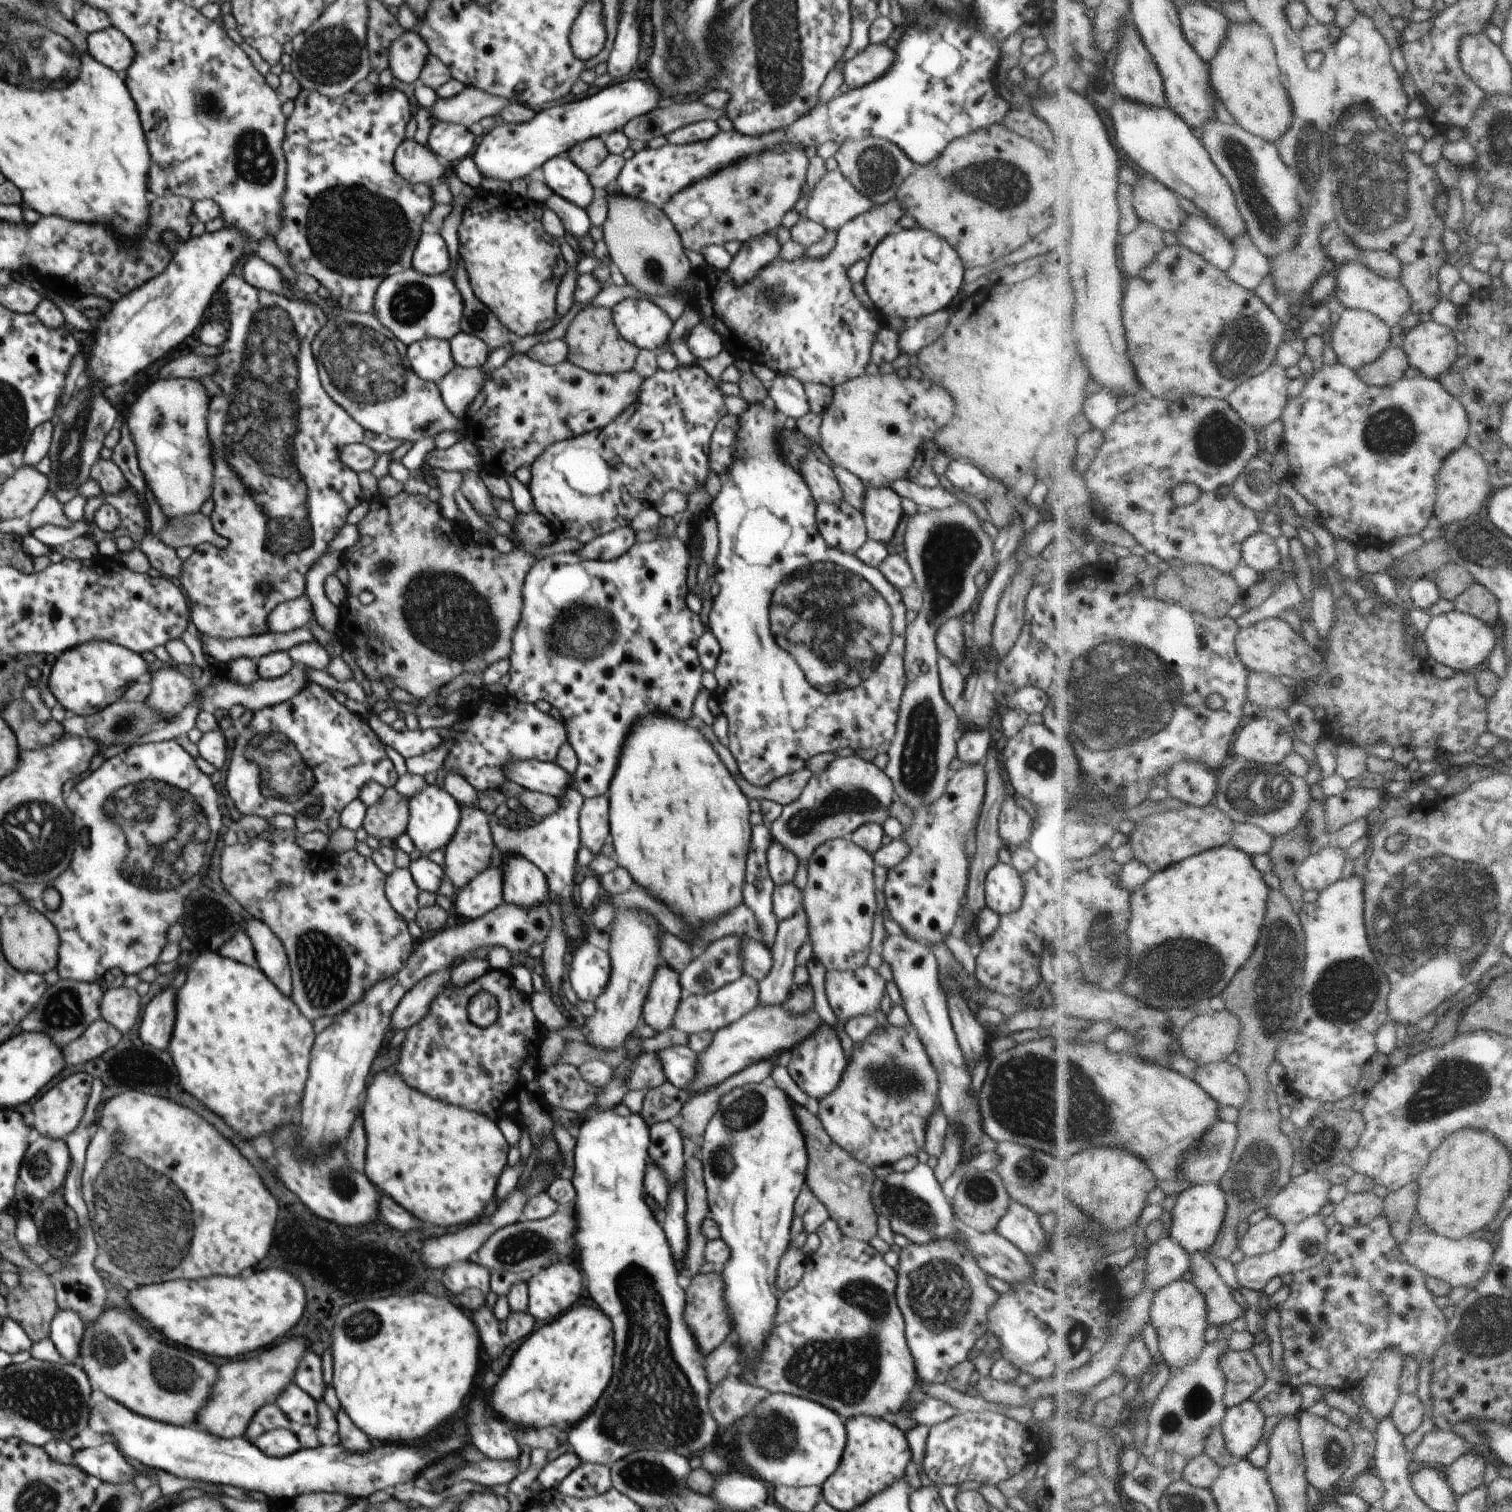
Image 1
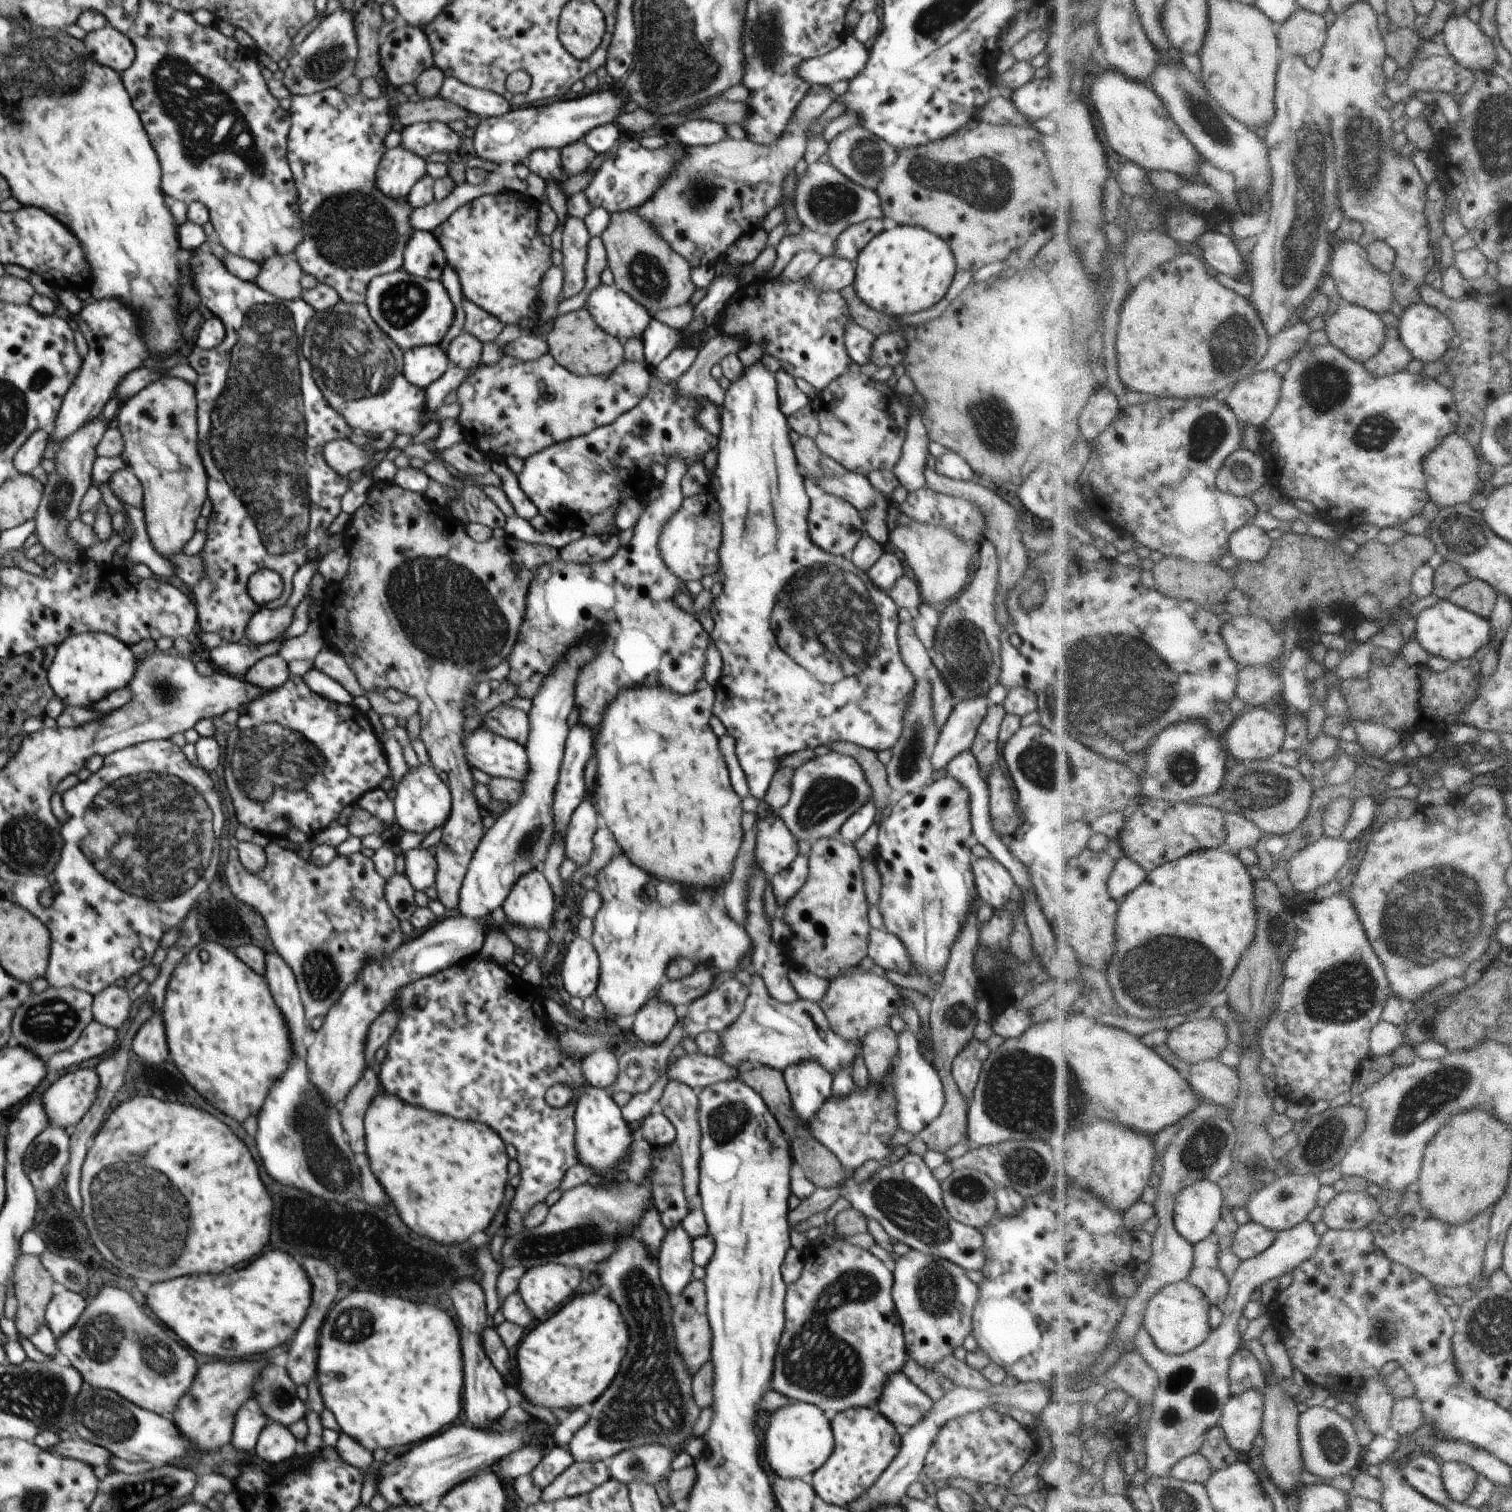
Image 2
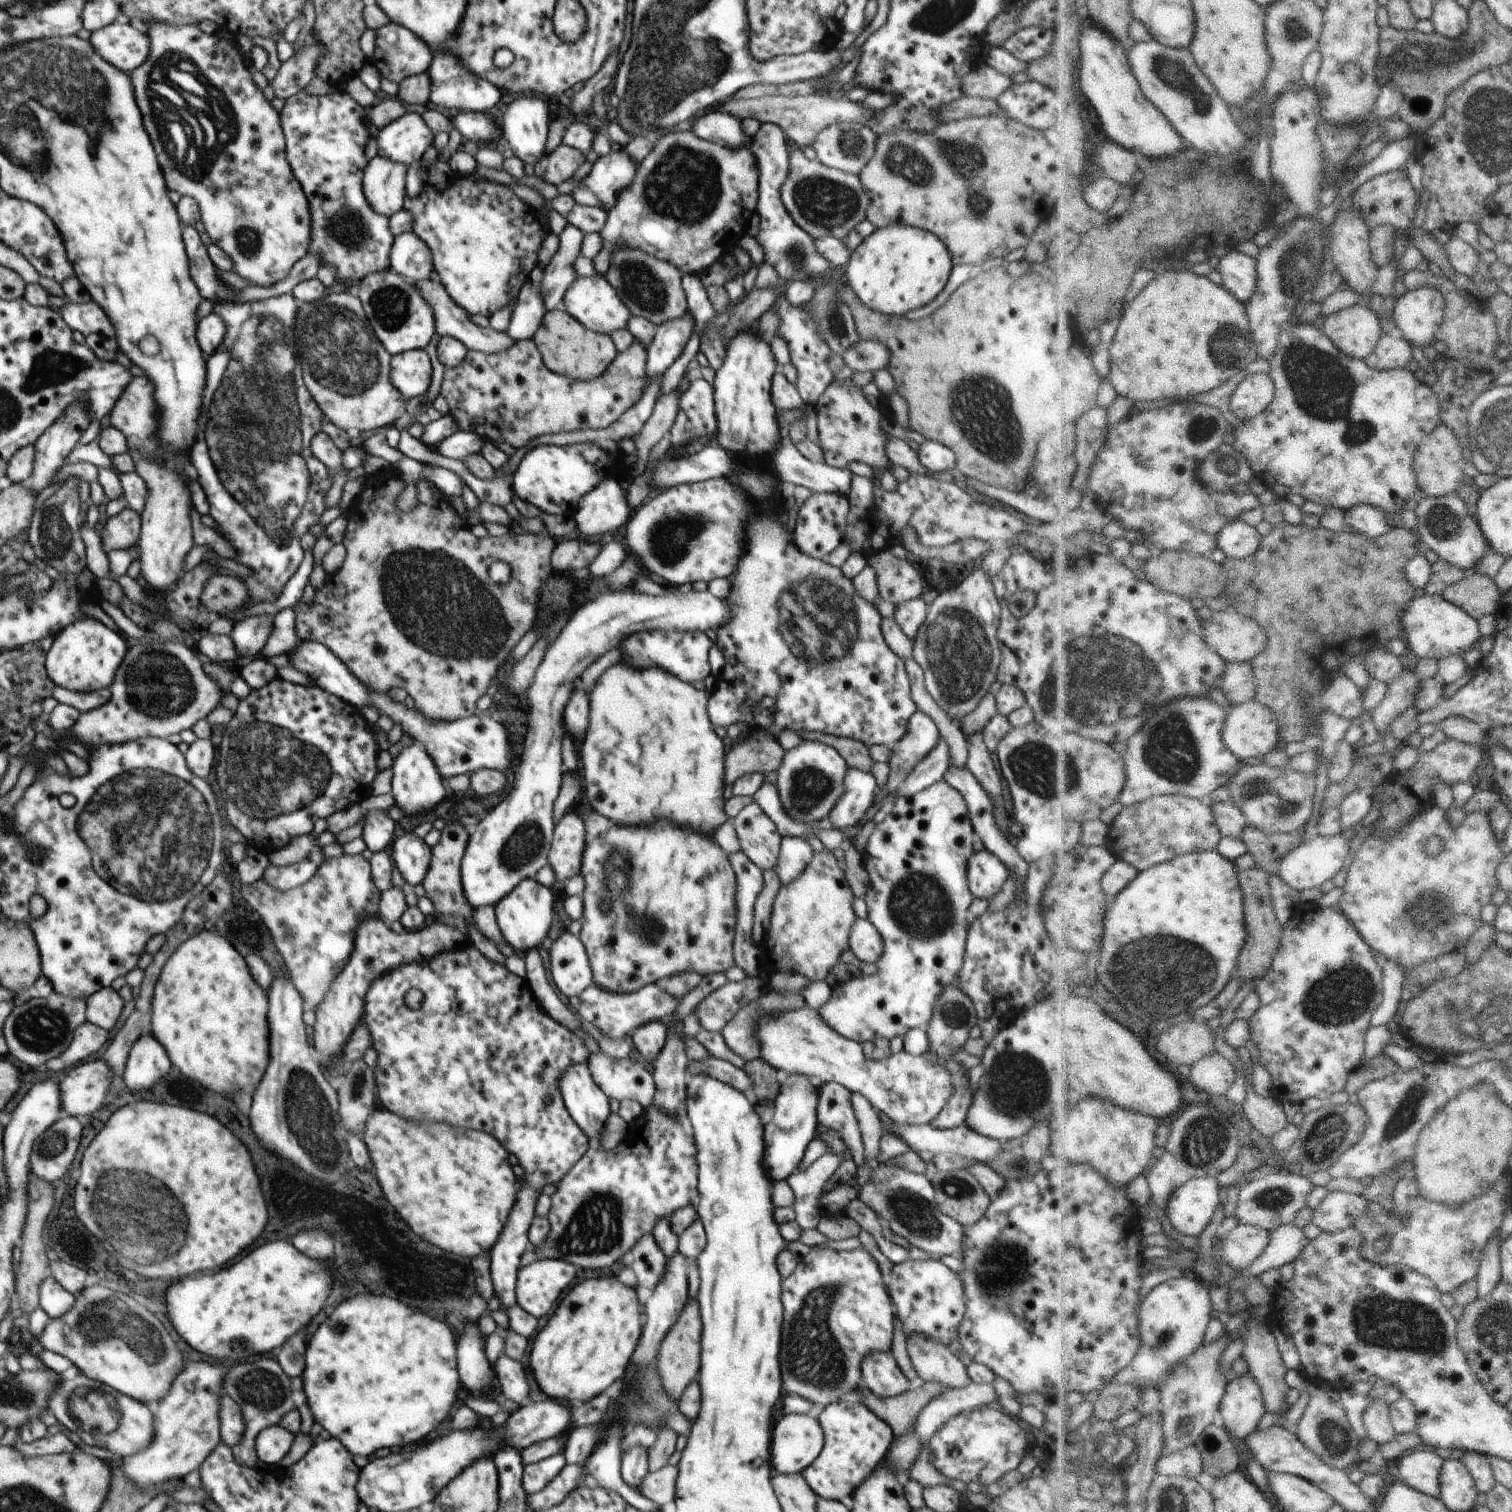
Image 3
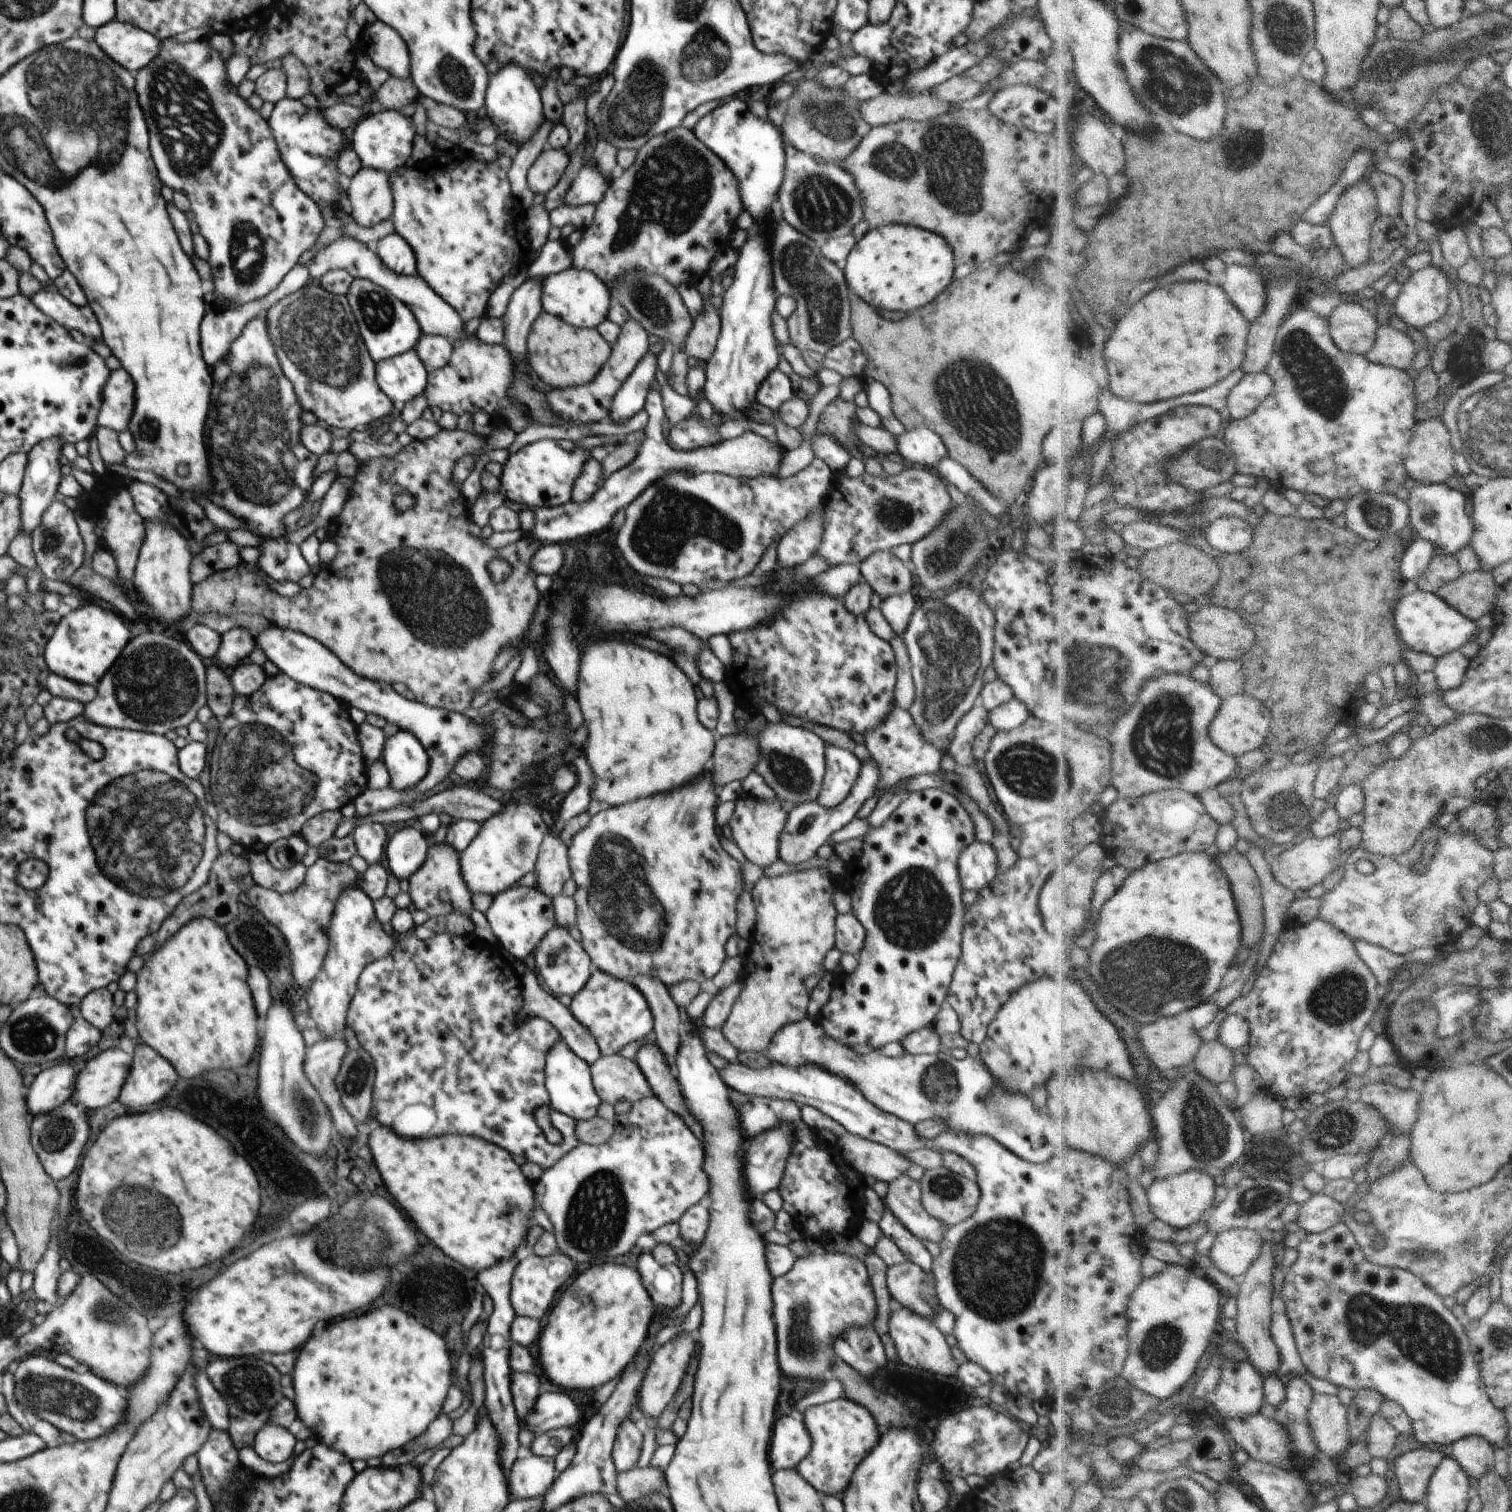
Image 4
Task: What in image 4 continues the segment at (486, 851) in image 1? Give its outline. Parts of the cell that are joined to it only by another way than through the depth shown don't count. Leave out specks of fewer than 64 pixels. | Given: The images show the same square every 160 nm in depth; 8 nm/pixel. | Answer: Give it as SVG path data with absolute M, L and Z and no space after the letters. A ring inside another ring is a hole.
M442 429L433 437L426 440L414 439L404 448L400 448L400 450L398 450L400 454L397 454L394 458L374 458L362 462L359 471L354 477L356 482L350 498L344 504L340 515L328 526L328 539L336 542L337 555L331 563L323 565L323 567L318 570L312 586L309 589L302 589L291 597L280 596L276 591L270 590L264 584L264 581L261 579L262 570L260 570L258 566L246 565L242 562L238 566L211 574L208 578L205 578L204 581L196 583L192 591L192 610L198 613L218 612L218 614L227 615L238 614L238 612L242 612L242 614L261 614L268 620L271 620L272 624L280 628L298 631L317 640L320 644L329 648L346 666L349 666L356 672L358 676L391 684L394 682L402 682L402 684L406 684L406 686L412 690L415 701L417 702L431 707L445 709L446 711L464 712L466 708L470 708L470 702L472 702L474 695L477 693L476 690L480 690L486 682L496 675L492 672L492 664L494 664L494 660L496 660L496 656L498 656L500 650L502 650L504 646L510 645L510 642L514 642L516 638L520 638L520 636L528 630L528 626L530 626L530 622L532 622L532 612L536 610L538 598L540 598L541 594L534 585L537 574L531 569L531 558L542 546L541 542L538 542L532 537L522 536L516 543L509 544L503 548L494 549L486 545L486 543L482 541L482 538L474 537L468 531L469 511L466 507L467 499L453 481L452 469L456 462L463 456L466 456L466 454L471 454L478 458L482 453L486 452L483 450L486 439L484 436L480 436L475 432L466 432L461 429L454 431ZM402 492L412 494L416 503L415 506L409 510L397 512L394 508L393 500L397 494ZM498 557L508 561L513 570L512 575L501 584L495 584L490 580L490 574L487 568L488 562ZM445 843L429 845L427 857L424 864L408 879L411 896L418 910L424 910L430 917L446 916L451 912L457 911L460 914L466 914L470 917L473 902L471 892L461 875L461 866L459 856Z

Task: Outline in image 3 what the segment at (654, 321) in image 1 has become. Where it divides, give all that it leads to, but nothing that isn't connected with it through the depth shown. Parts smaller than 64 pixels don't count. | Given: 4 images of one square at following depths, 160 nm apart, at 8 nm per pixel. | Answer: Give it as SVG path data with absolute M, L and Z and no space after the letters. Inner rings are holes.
M602 275L588 278L577 276L573 286L565 292L563 301L570 315L597 333L610 335L614 331L626 329L632 316L628 307L620 300L616 289Z

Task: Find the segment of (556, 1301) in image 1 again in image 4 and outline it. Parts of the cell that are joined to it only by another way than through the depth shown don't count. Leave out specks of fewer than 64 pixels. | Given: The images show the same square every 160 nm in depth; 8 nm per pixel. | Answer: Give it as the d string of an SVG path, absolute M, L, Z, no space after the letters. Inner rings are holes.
M559 1250L547 1257L529 1255L521 1260L516 1265L511 1280L510 1300L515 1314L532 1317L537 1321L542 1320L550 1310L560 1286L564 1286L564 1282L574 1274L574 1270L576 1262Z

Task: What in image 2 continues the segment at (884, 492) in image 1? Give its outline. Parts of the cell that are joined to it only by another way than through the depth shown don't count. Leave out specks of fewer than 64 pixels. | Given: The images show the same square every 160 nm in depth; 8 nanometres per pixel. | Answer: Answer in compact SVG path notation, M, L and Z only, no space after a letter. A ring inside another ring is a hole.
M847 470L843 475L840 475L839 477L832 477L830 475L826 476L826 474L825 474L825 476L822 479L812 479L811 477L808 477L807 475L804 476L804 478L810 478L825 493L830 493L830 494L833 494L833 495L836 495L836 496L839 496L839 497L844 497L849 503L852 503L854 505L854 508L856 508L856 510L859 510L859 512L861 514L861 517L863 518L863 523L865 524L865 532L868 533L874 540L876 540L876 542L879 542L881 545L886 546L887 544L889 544L889 542L890 542L890 540L889 540L890 531L889 531L888 526L887 526L888 525L887 514L888 514L889 505L890 505L892 500L889 499L883 492L880 492L879 490L876 490L876 488L874 488L874 486L872 486L872 483L868 480L867 476L864 476L864 475L861 475L861 474L858 474L858 473Z

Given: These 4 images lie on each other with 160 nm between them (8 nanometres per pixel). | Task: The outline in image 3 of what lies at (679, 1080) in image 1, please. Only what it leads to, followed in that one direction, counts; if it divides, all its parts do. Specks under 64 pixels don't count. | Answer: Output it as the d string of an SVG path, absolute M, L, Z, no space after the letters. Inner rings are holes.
M710 1055L707 1059L701 1061L691 1061L687 1066L689 1077L694 1075L708 1075L716 1080L729 1084L746 1096L753 1098L753 1082L743 1068L734 1066L731 1062L719 1059Z

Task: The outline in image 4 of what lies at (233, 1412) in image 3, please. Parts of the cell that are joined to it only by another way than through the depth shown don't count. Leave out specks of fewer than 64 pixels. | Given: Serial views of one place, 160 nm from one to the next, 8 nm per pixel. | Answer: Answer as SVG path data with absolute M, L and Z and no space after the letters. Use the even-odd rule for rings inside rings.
M203 1371L195 1375L195 1385L199 1394L199 1401L201 1402L201 1407L203 1408L204 1414L208 1417L210 1424L214 1429L218 1429L219 1431L226 1431L229 1429L229 1408L226 1404L224 1398L218 1389L213 1387L212 1381L207 1377L207 1374Z

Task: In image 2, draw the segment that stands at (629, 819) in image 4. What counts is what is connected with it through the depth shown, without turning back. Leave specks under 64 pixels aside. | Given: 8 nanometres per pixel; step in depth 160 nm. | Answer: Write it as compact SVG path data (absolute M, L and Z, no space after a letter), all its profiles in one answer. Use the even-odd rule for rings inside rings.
M622 852L596 878L599 882L596 890L601 894L603 903L593 918L594 931L591 937L600 961L599 983L594 994L604 1005L606 1017L623 1026L628 1025L635 1012L657 994L660 978L664 976L671 960L688 957L696 965L702 964L722 974L734 975L738 972L741 961L749 956L753 948L753 942L745 928L727 914L722 905L721 890L718 888L714 892L686 890L678 884L660 882L634 866Z

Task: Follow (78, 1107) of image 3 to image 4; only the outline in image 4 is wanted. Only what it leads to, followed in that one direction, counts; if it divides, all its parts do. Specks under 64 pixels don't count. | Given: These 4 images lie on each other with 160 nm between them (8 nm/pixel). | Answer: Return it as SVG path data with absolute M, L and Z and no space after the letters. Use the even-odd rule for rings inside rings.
M111 1048L98 1053L77 1072L73 1088L76 1105L90 1110L112 1104L127 1079L133 1059L130 1048Z

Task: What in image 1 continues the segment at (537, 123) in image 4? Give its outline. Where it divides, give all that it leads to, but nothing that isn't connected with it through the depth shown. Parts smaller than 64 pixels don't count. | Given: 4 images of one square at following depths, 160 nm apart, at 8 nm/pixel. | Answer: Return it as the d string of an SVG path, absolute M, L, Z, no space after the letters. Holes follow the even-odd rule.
M566 154L552 157L541 169L545 184L557 195L583 209L593 203L598 192L591 185L589 174L578 168Z

